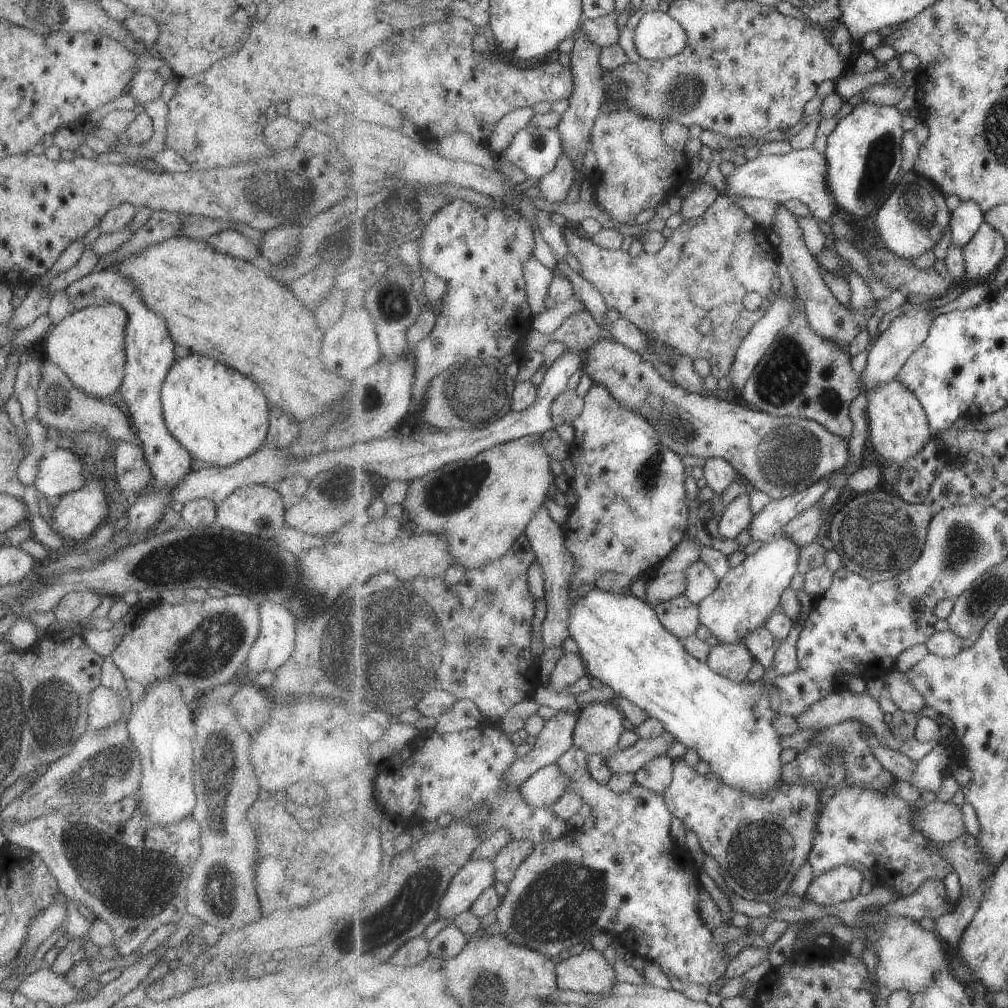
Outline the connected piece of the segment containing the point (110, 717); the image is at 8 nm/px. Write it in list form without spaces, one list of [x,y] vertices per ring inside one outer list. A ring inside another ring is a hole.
[[[97,686],[89,692],[87,702],[88,728],[93,734],[121,718],[121,696],[109,688]]]

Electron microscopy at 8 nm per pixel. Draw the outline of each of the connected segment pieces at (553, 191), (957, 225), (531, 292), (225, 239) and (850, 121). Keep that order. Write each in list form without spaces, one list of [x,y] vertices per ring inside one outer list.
[[[564,153],[553,172],[539,181],[541,198],[551,203],[565,202],[565,196],[575,180],[575,175],[573,160]]]
[[[977,202],[954,203],[950,226],[953,246],[965,248],[985,222],[985,214]]]
[[[529,254],[529,258],[524,263],[525,280],[528,283],[528,302],[533,306],[534,314],[545,312],[547,306],[547,296],[549,296],[549,286],[553,283],[553,270],[543,266],[535,256]]]
[[[231,229],[211,234],[206,242],[215,252],[221,252],[235,259],[245,260],[245,262],[250,263],[251,260],[261,256],[254,241]]]
[[[862,101],[839,122],[828,140],[827,188],[835,206],[853,219],[862,220],[871,212],[877,213],[897,190],[899,178],[904,173],[903,116],[896,106]]]

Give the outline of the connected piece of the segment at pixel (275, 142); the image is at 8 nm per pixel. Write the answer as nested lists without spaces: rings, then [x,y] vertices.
[[[278,116],[275,120],[268,120],[262,127],[263,142],[274,151],[294,146],[304,128],[297,122],[291,122],[287,116]]]

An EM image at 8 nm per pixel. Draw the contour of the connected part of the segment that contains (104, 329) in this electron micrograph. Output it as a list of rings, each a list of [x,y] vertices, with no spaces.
[[[87,306],[67,314],[45,338],[45,359],[53,362],[84,394],[102,400],[119,389],[124,376],[124,336],[127,314],[121,306]]]

